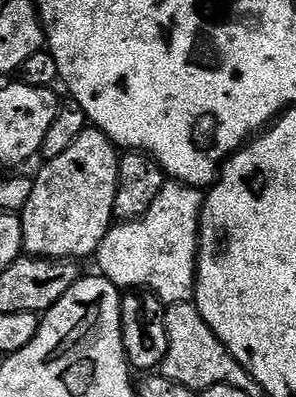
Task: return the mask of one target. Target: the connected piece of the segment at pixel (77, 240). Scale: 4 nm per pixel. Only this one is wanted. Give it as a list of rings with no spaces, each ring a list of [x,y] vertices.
[[[87,130],[60,154],[60,158],[52,158],[41,165],[43,168],[28,191],[26,206],[20,213],[24,222],[24,246],[29,255],[43,256],[45,260],[68,260],[78,256],[93,257],[97,253],[114,220],[119,159],[119,149],[103,132]]]

